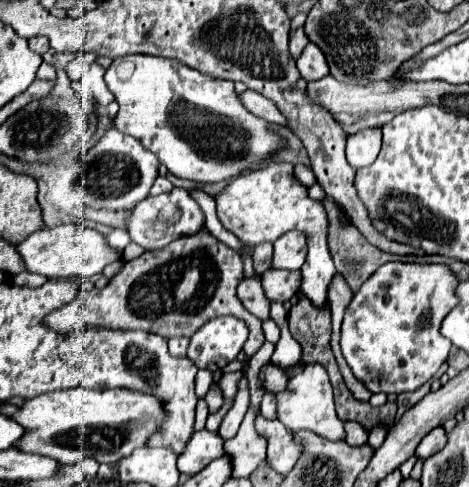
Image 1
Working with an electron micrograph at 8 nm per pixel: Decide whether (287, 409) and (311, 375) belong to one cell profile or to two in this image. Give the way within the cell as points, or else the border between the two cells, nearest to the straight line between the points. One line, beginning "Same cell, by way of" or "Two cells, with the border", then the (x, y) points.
Same cell, by way of (301, 392)

